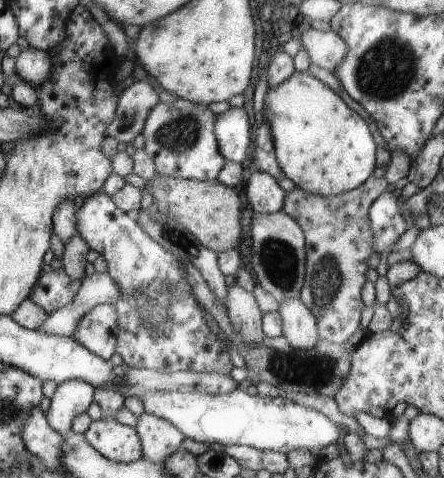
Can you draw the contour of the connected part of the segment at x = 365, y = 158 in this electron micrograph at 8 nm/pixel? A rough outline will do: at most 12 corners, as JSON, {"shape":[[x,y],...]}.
{"shape":[[313,75],[262,114],[296,188],[332,197],[374,174],[368,124]]}

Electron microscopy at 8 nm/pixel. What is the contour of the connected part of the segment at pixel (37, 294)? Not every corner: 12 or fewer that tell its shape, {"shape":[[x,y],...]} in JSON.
{"shape":[[42,274],[31,301],[49,315],[74,304],[84,279]]}

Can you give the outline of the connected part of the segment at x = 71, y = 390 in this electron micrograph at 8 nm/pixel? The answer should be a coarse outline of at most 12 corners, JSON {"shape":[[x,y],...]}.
{"shape":[[89,382],[57,385],[47,413],[52,428],[70,433],[94,402]]}

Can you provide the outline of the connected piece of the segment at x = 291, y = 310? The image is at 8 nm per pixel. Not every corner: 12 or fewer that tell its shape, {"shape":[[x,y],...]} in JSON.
{"shape":[[298,300],[279,303],[282,336],[312,350],[319,332],[312,312]]}

